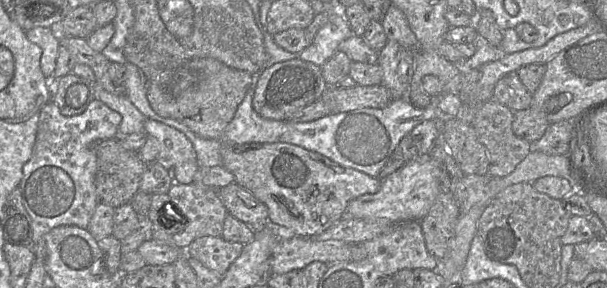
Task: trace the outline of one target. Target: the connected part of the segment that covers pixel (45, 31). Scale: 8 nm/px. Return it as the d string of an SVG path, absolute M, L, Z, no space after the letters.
M36 27L26 31L26 36L42 49L41 70L51 80L59 54L60 34L57 29Z

